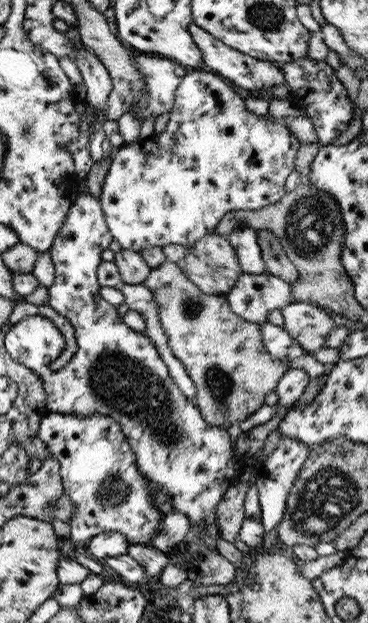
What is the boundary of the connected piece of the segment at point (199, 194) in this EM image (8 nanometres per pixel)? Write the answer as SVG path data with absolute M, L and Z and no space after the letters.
M202 69L188 71L180 80L176 91L174 92L173 106L169 111L169 118L166 122L164 131L157 135L152 135L147 139L138 139L130 142L125 147L114 153L108 165L102 182L102 192L98 196L98 203L104 215L106 229L110 232L112 240L118 241L118 245L122 249L129 249L139 252L142 249L162 247L162 245L178 244L189 246L194 244L198 238L202 238L204 234L214 231L216 222L220 220L220 216L228 211L238 210L257 210L261 207L273 204L284 195L284 184L286 176L292 172L294 168L294 158L296 151L300 146L300 141L290 133L286 124L277 123L269 115L254 115L245 110L245 102L230 88L220 76L212 72L206 72Z

